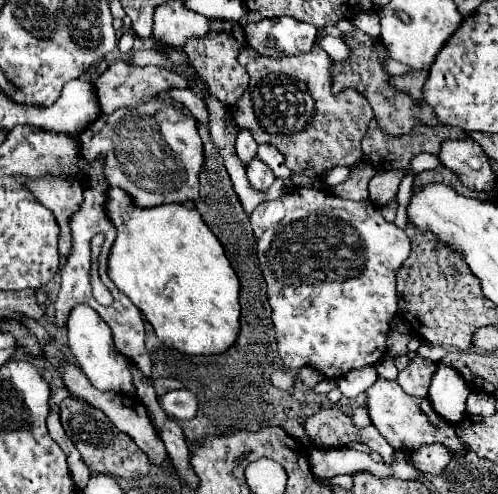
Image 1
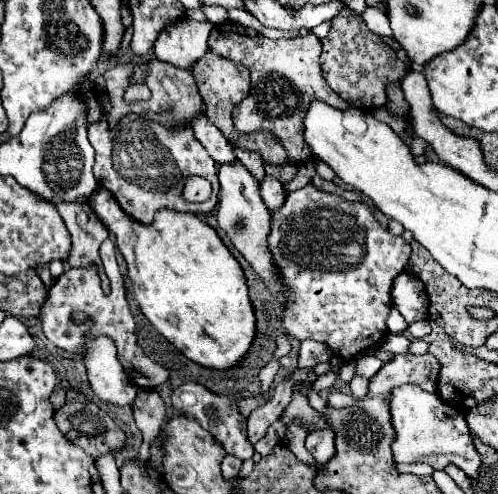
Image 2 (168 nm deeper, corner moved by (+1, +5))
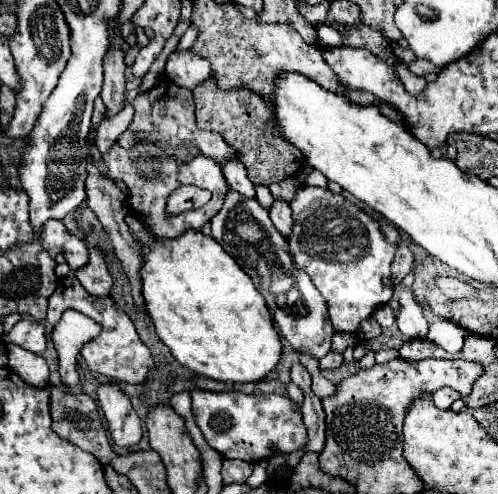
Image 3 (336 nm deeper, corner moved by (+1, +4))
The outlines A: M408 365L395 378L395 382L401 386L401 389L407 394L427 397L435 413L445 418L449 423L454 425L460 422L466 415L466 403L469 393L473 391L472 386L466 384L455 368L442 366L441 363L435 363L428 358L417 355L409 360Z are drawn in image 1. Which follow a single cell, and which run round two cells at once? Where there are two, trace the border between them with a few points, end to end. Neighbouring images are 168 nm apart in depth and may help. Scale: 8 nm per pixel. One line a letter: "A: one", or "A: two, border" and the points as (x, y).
A: two, border (438, 363), (430, 379), (427, 396)

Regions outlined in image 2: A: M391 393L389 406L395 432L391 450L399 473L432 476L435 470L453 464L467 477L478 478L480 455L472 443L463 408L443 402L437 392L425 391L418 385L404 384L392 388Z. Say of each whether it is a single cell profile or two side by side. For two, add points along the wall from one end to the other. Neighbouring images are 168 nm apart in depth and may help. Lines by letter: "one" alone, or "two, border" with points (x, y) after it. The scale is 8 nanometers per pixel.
A: two, border (394, 462), (424, 462), (434, 470)

